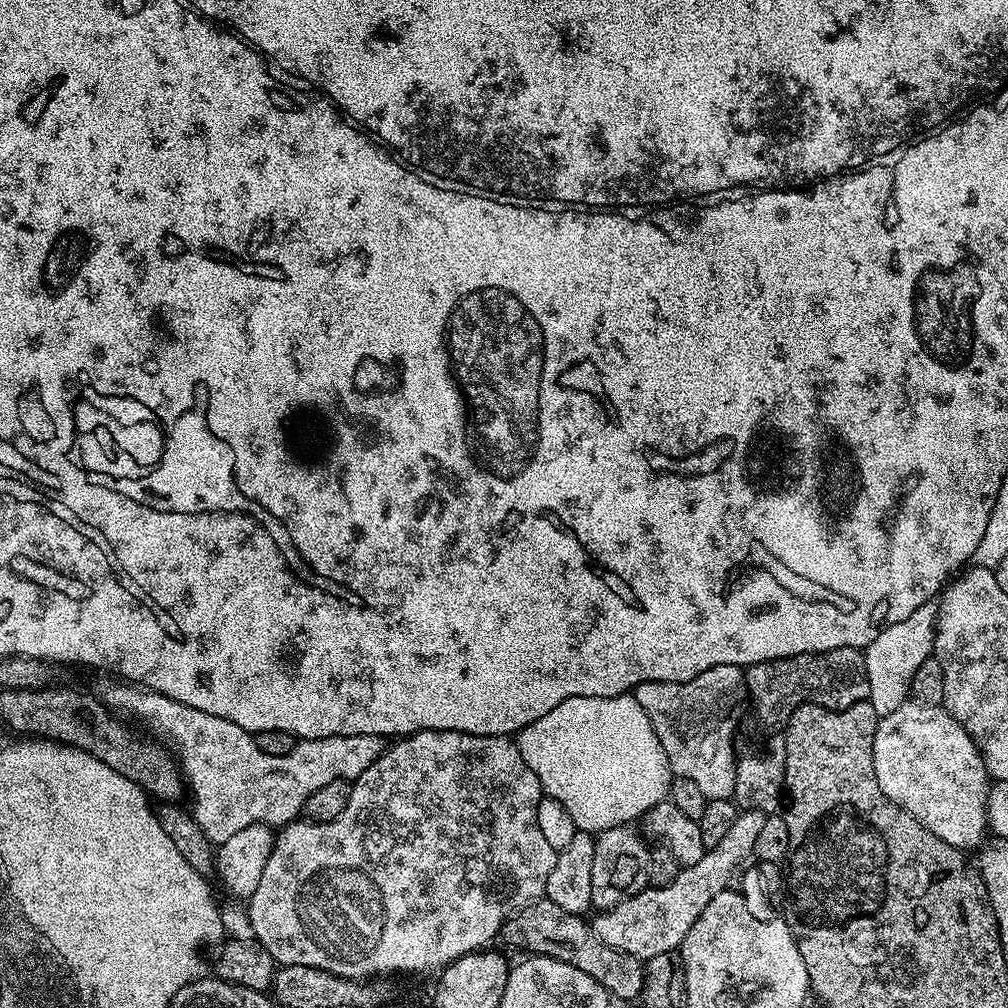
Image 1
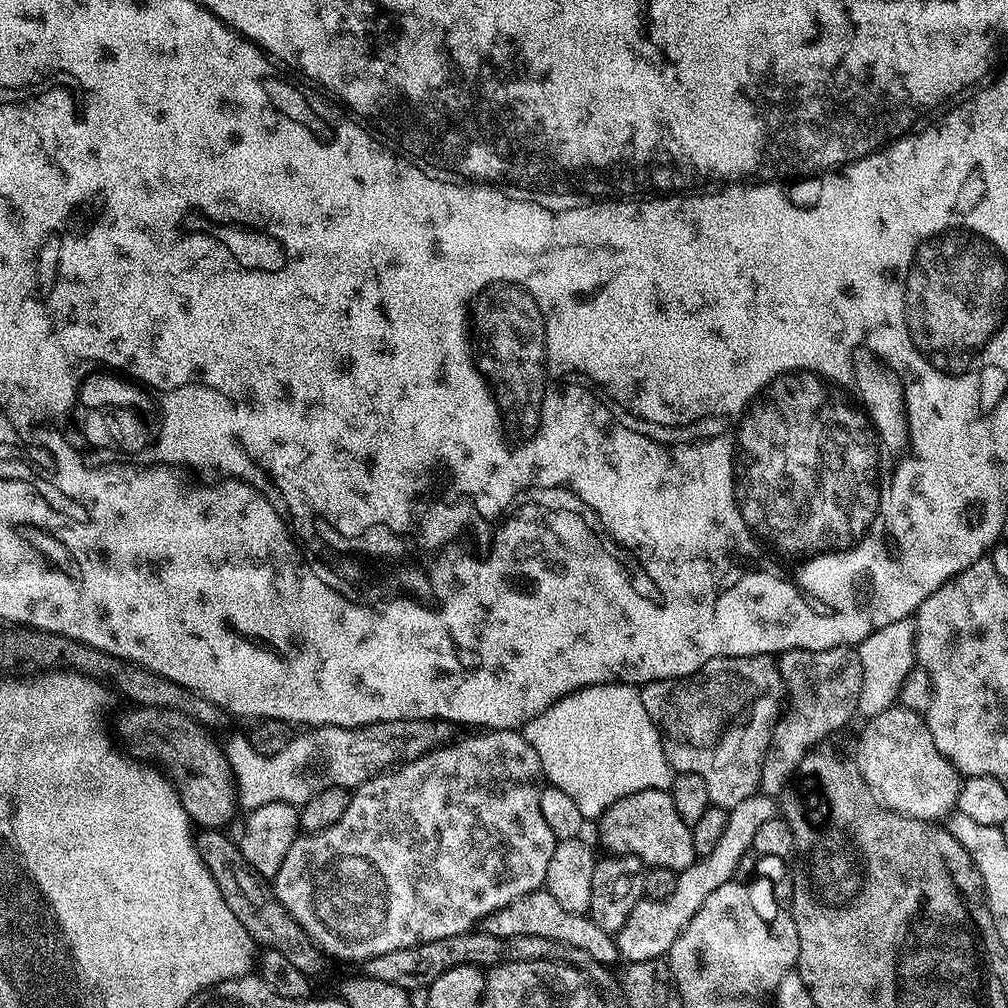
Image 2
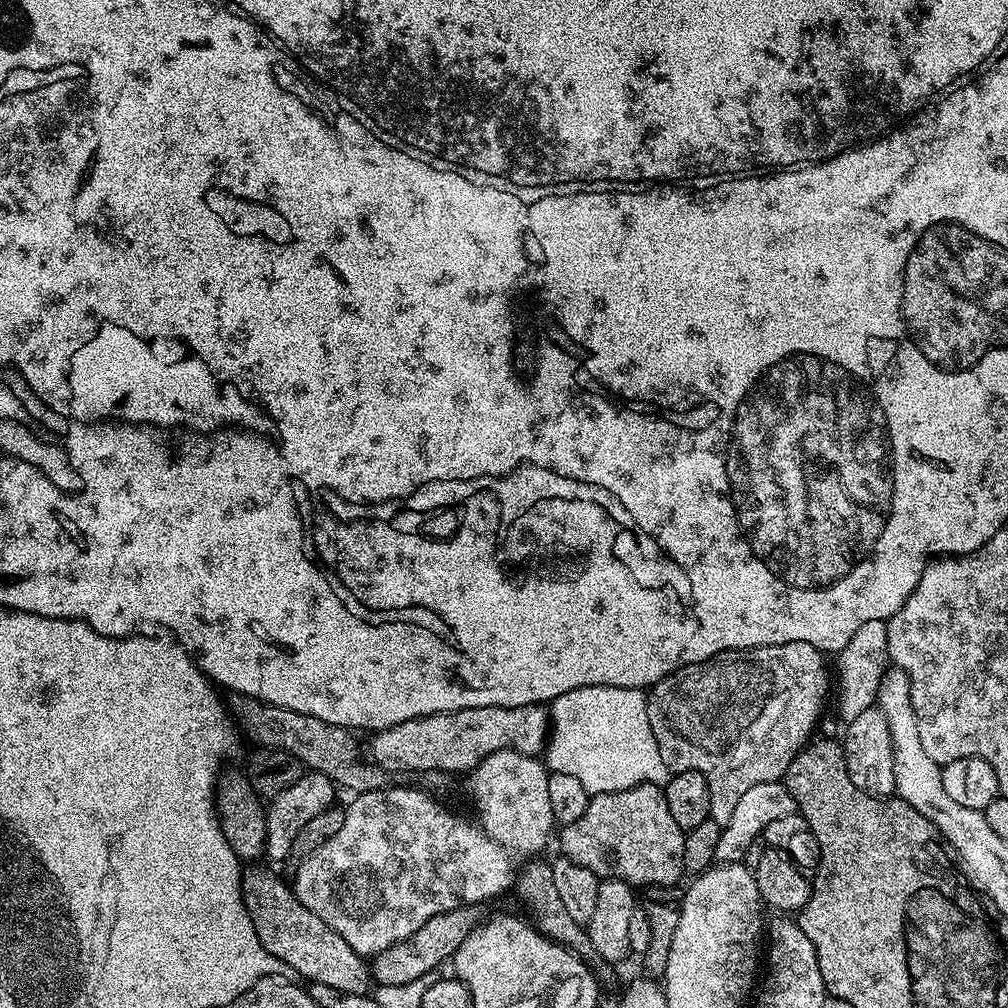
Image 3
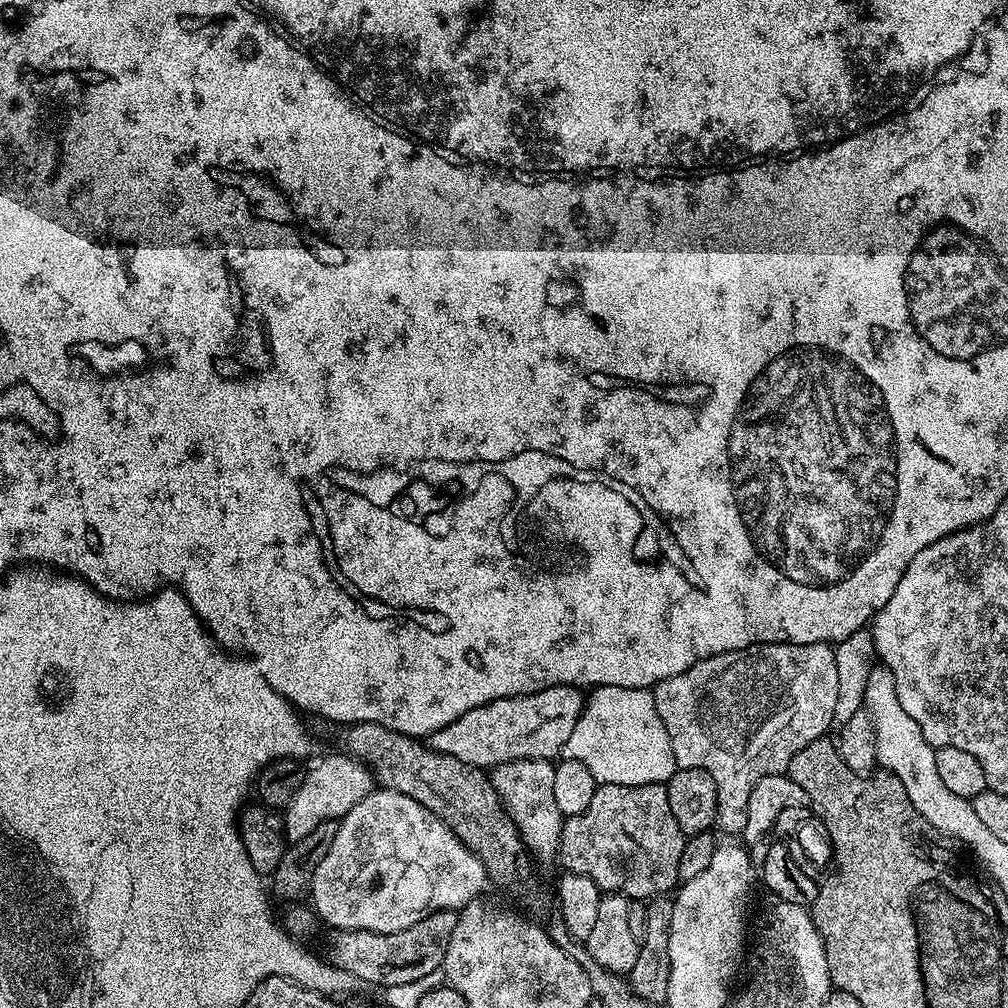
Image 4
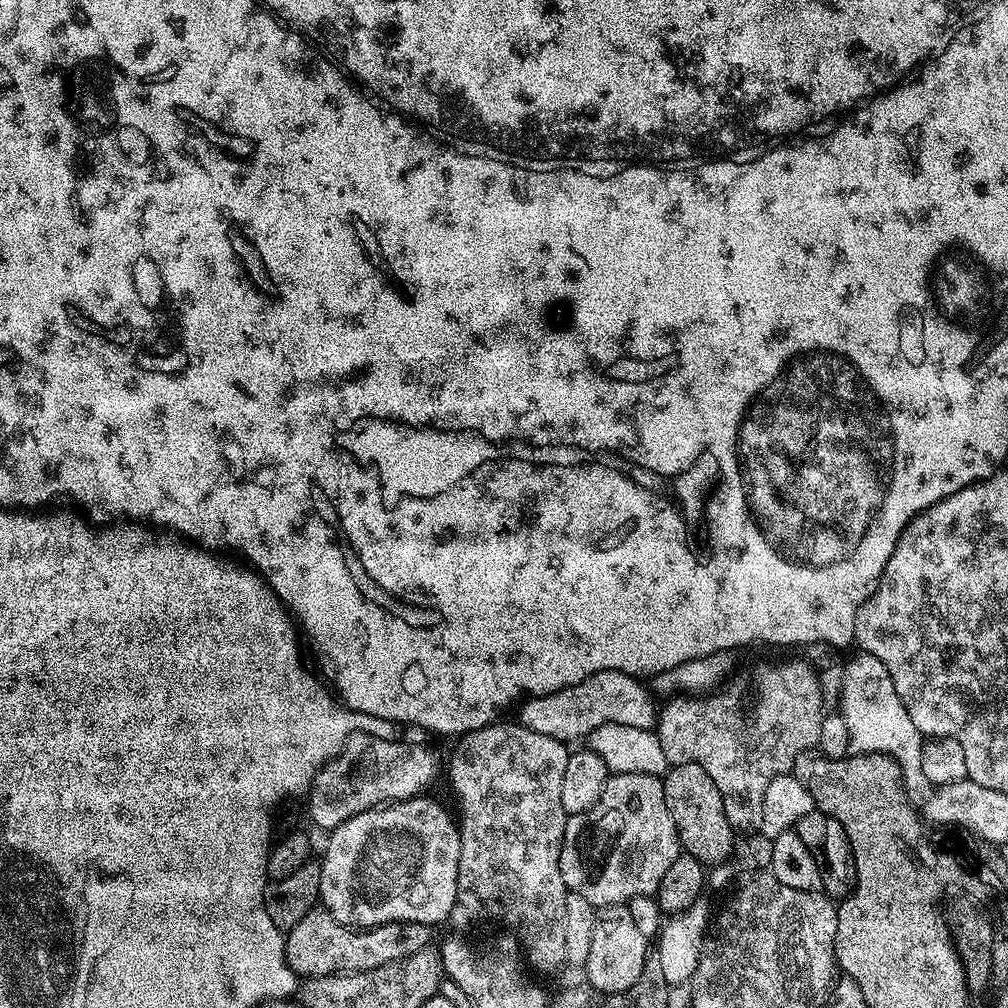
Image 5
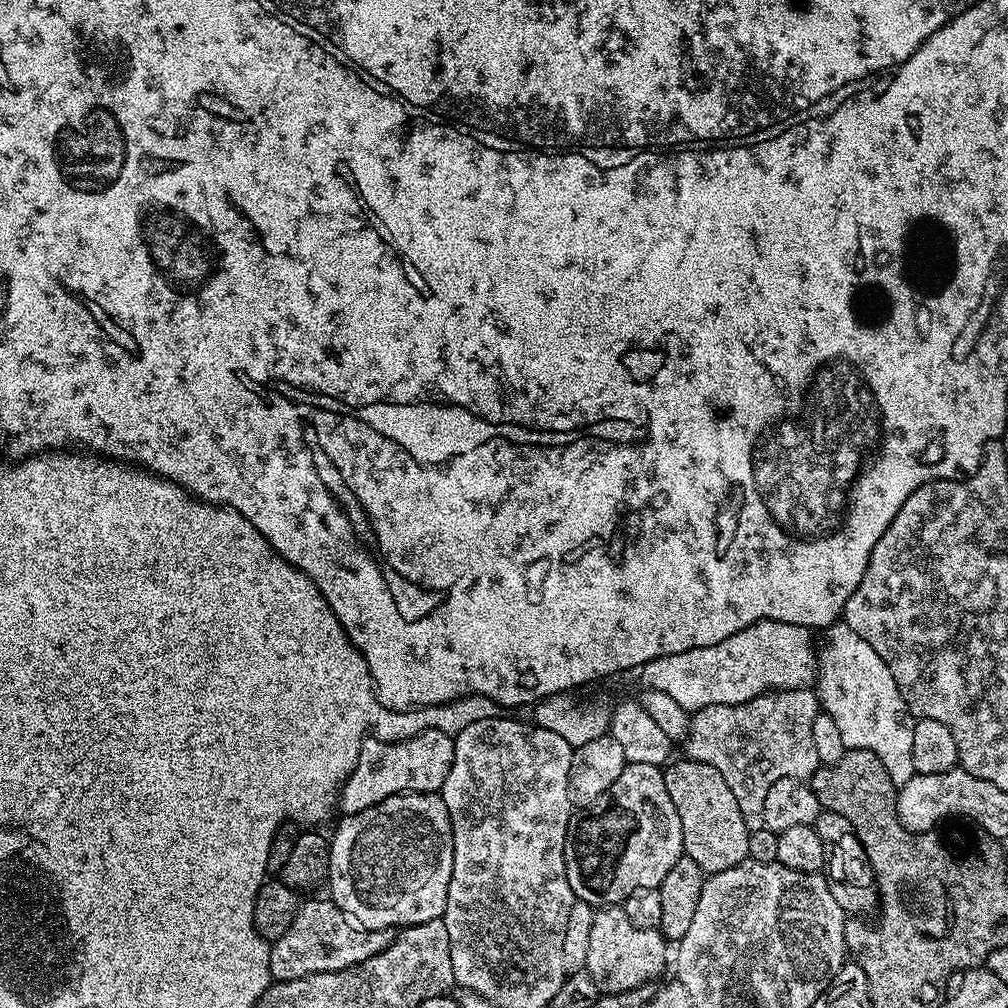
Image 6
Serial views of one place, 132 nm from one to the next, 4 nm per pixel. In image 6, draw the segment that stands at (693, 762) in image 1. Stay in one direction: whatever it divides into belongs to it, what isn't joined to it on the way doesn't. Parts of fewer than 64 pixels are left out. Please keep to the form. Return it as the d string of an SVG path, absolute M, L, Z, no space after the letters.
M807 687L764 692L740 705L706 706L691 713L688 735L682 741L683 755L690 760L706 762L706 766L714 766L738 801L738 810L742 810L742 822L746 822L748 831L762 830L765 827L766 793L770 786L782 778L811 781L816 769L821 767L818 750L814 750L814 718L819 711L817 695Z

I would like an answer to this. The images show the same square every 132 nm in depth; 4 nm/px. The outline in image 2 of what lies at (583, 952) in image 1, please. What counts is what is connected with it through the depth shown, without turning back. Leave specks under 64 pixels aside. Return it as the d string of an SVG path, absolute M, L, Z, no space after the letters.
M547 890L522 894L522 898L514 898L506 906L491 912L482 921L483 931L498 934L498 938L514 938L514 934L531 934L538 938L554 938L554 942L566 942L570 946L578 946L586 950L590 958L609 966L615 965L615 960L621 959L620 951L616 948L613 933L602 930L587 915L570 914Z

